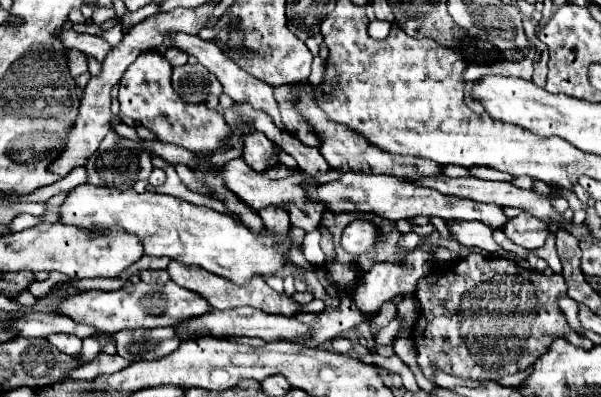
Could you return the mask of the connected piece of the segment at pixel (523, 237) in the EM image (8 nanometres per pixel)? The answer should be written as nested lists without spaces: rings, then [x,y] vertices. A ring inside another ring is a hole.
[[[517,216],[517,218],[509,220],[509,224],[505,226],[503,232],[515,244],[531,250],[531,248],[541,248],[545,244],[549,228],[545,222],[541,222],[533,216]]]

